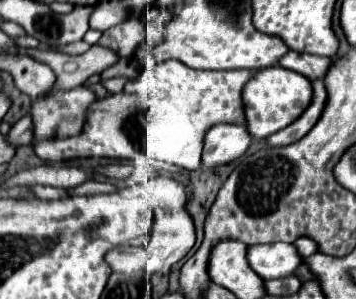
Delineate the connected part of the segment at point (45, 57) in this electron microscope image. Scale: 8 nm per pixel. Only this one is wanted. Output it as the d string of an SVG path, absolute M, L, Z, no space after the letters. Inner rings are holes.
M93 45L87 53L77 57L71 57L59 51L22 47L19 47L19 53L47 63L57 75L59 89L71 89L71 87L83 85L91 75L101 73L103 69L111 67L119 59L117 53L101 45Z

